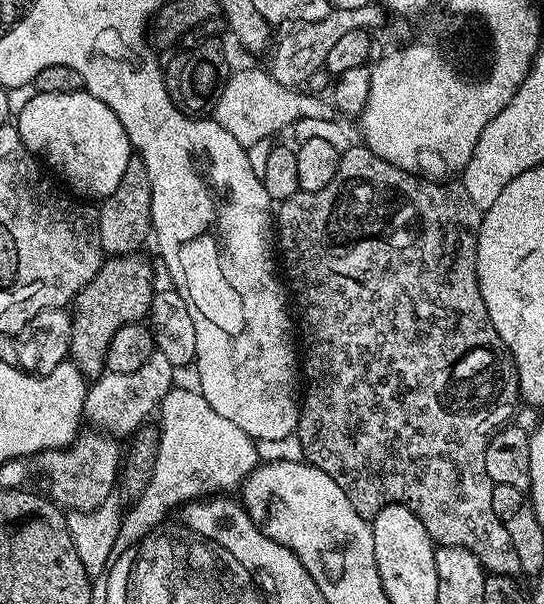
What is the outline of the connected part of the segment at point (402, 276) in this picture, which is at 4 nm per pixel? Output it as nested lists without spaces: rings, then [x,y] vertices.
[[[364,146],[349,149],[346,147],[341,154],[339,170],[335,170],[335,178],[331,178],[331,182],[327,182],[327,186],[323,186],[323,190],[315,190],[314,192],[299,191],[291,198],[280,201],[278,208],[281,209],[276,209],[275,212],[275,232],[279,237],[279,256],[283,261],[283,272],[287,277],[288,291],[291,293],[295,304],[295,299],[297,299],[297,304],[301,307],[301,336],[299,332],[299,344],[303,349],[303,395],[299,400],[297,430],[295,434],[299,438],[299,442],[302,443],[304,459],[308,463],[315,465],[319,470],[323,470],[323,474],[335,478],[335,482],[339,482],[339,486],[347,494],[347,498],[351,498],[351,506],[355,506],[355,510],[363,519],[372,521],[373,517],[379,514],[379,510],[383,510],[383,506],[402,504],[416,514],[419,522],[423,522],[423,526],[427,526],[427,534],[432,538],[434,545],[463,546],[467,550],[471,550],[471,554],[475,554],[475,558],[479,558],[490,573],[517,578],[522,575],[519,557],[515,555],[515,546],[511,546],[511,538],[507,534],[503,522],[499,522],[499,514],[495,514],[495,506],[491,506],[494,482],[487,474],[485,455],[487,454],[489,439],[492,438],[493,433],[498,428],[508,425],[512,421],[509,419],[512,418],[513,411],[516,410],[517,404],[519,405],[521,400],[521,387],[519,386],[517,367],[513,361],[513,356],[510,354],[509,349],[505,347],[503,338],[499,338],[495,326],[491,326],[491,318],[487,314],[487,306],[483,302],[483,294],[479,290],[479,282],[477,281],[477,232],[481,229],[483,212],[482,209],[475,206],[475,202],[471,202],[471,197],[467,194],[464,183],[436,184],[435,181],[429,179],[433,178],[422,178],[413,175],[412,172],[404,172],[402,168],[396,168],[394,164],[379,158],[372,150]]]

